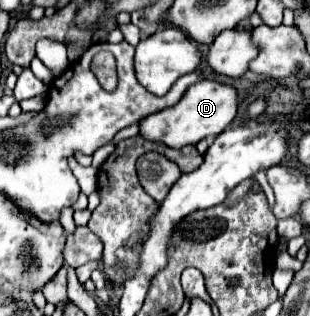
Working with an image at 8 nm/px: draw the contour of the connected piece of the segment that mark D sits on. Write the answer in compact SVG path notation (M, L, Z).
M203 79L195 85L191 85L185 95L179 99L177 105L167 107L163 111L157 111L145 119L141 119L141 135L149 141L161 141L167 147L183 147L183 145L195 145L207 135L219 135L225 131L225 127L233 121L239 107L239 95L237 89L231 85L223 85L217 81Z

